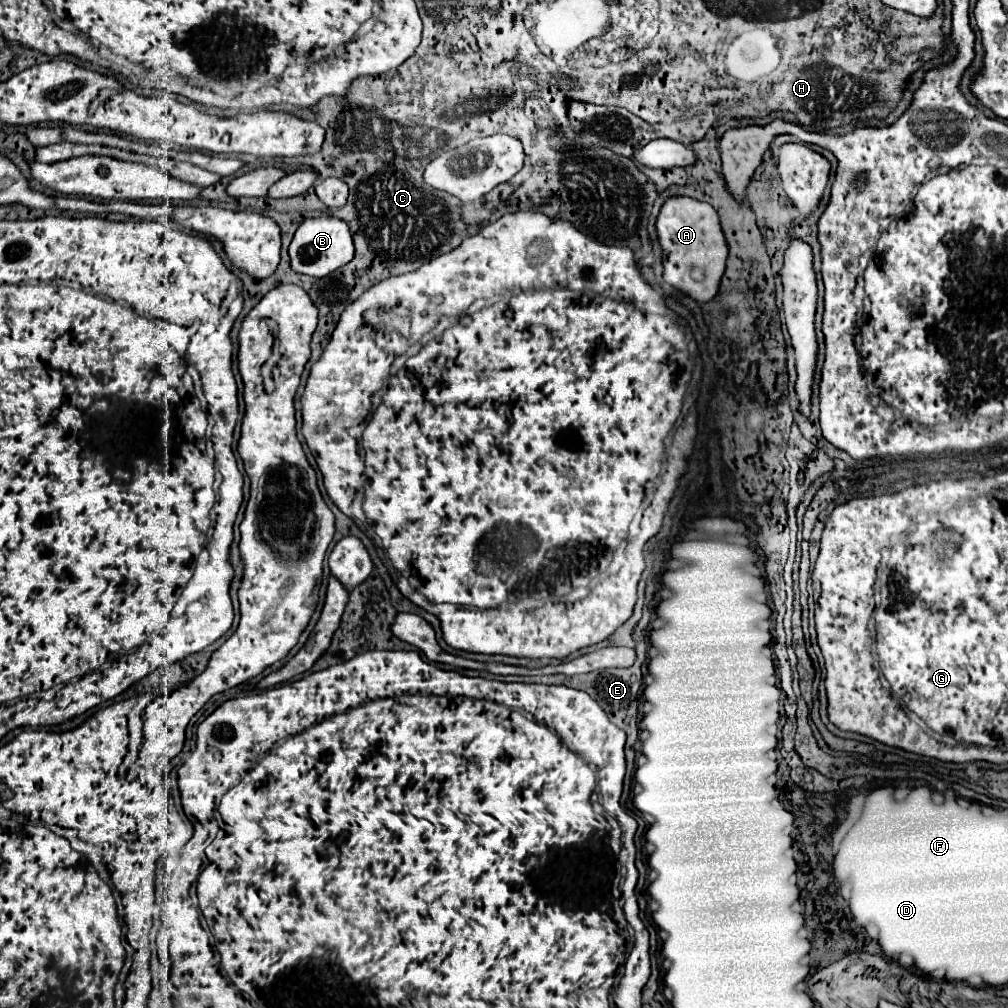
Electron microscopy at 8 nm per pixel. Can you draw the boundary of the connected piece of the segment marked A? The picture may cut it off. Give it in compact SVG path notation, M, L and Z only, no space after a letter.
M687 196L669 198L657 218L657 232L661 248L665 252L663 278L667 284L687 292L699 302L709 302L719 292L721 278L725 274L725 262L729 246L719 224L719 216L713 206Z

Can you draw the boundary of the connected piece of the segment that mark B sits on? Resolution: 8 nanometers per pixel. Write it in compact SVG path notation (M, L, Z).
M319 216L319 218L307 218L297 228L291 244L289 244L289 256L291 256L291 268L299 274L323 278L337 268L349 264L353 260L355 248L353 238L349 232L347 222L335 218L335 216Z

